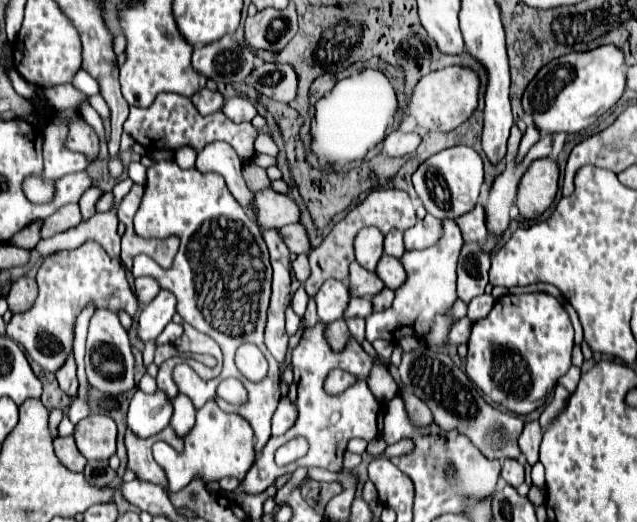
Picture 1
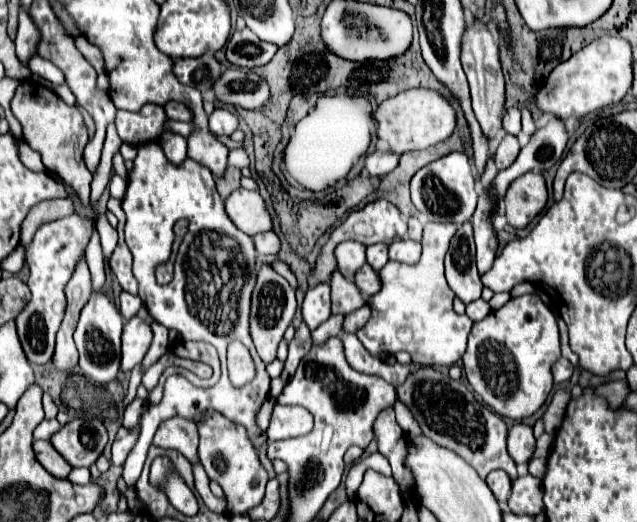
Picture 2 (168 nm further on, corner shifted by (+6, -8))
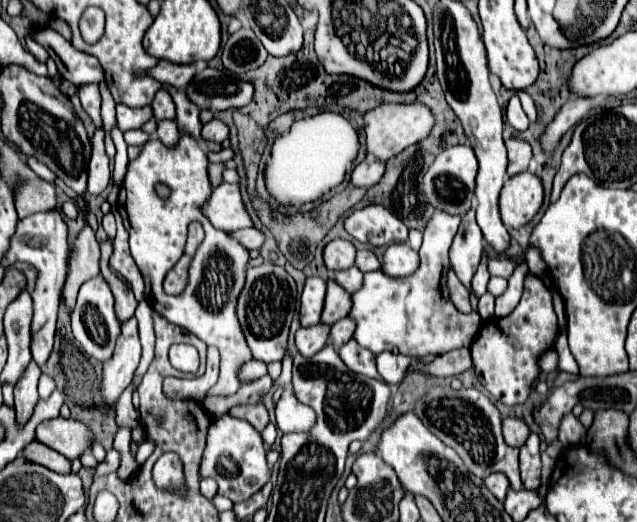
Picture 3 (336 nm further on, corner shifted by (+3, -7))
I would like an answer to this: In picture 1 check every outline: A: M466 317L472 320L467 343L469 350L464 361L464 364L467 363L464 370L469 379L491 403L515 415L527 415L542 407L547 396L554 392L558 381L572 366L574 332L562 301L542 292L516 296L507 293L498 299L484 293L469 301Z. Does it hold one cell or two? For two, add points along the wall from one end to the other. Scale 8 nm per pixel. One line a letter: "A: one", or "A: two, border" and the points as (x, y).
A: two, border (496, 299), (492, 308), (484, 317), (472, 322)

